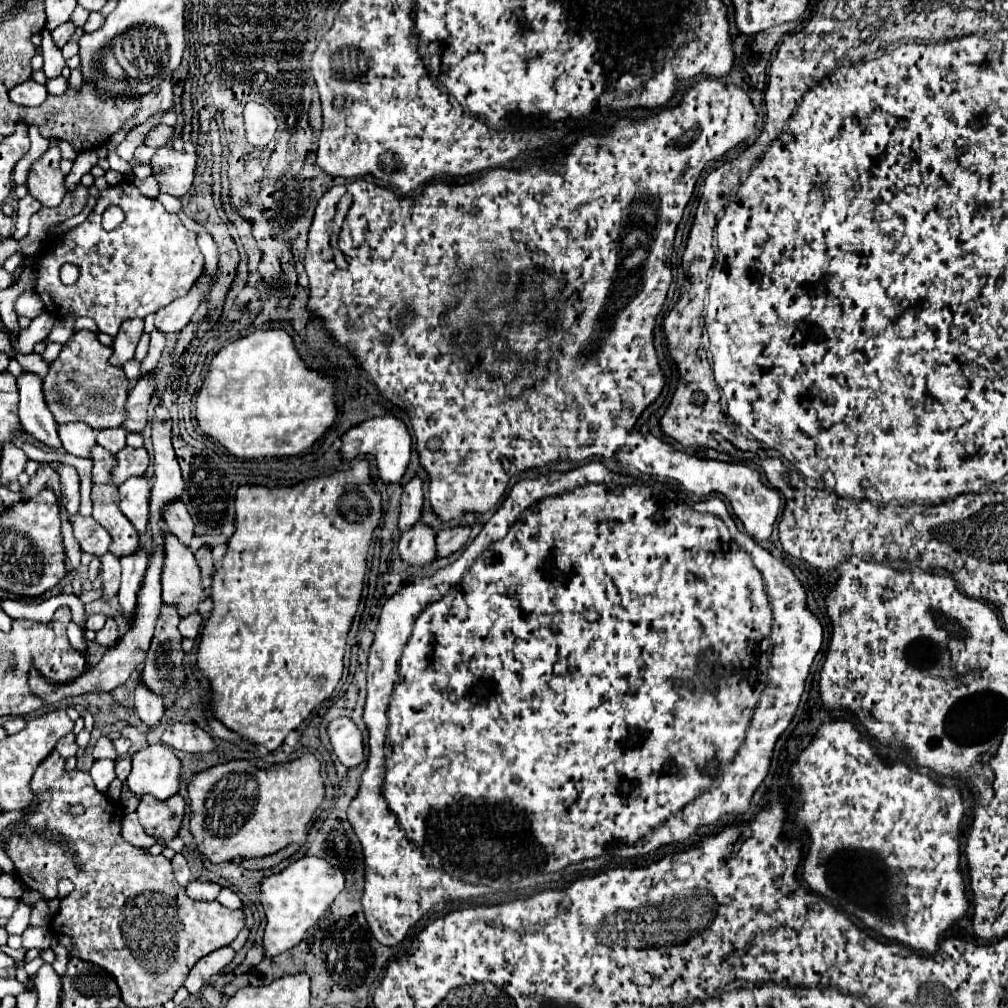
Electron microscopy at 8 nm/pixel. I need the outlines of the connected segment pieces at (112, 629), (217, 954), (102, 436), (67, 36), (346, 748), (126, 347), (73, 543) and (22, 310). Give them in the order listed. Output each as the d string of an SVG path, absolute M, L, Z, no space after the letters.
M109 618L107 624L105 624L105 628L95 634L95 640L93 640L93 642L99 644L99 646L109 646L109 644L113 644L115 640L117 640L117 624L115 624L113 618Z
M223 948L223 950L215 950L215 952L211 952L211 954L207 954L207 956L203 956L193 968L191 968L191 972L189 972L189 976L187 976L187 980L185 980L185 988L191 992L191 994L195 994L211 976L215 976L215 974L219 974L231 960L233 960L233 956L235 956L235 952L233 952L233 948Z
M123 428L99 430L97 432L97 444L107 448L111 454L117 454L125 446L125 436L127 436L127 432Z
M65 22L65 24L57 26L57 28L51 32L53 42L55 42L55 46L57 46L57 48L63 48L63 46L71 40L71 36L73 36L73 34L75 34L75 26L73 26L71 22Z
M335 718L327 726L327 736L329 736L329 742L333 746L333 752L335 752L337 760L345 768L353 768L353 766L363 762L363 758L365 758L363 738L361 738L361 732L359 732L359 728L355 726L353 720Z
M135 318L135 320L123 322L123 326L119 328L119 334L113 340L113 346L111 346L113 354L109 358L109 364L123 366L127 360L131 360L141 334L143 334L143 320Z
M61 514L61 520L63 520L63 546L65 546L65 554L67 554L67 560L71 564L71 570L77 570L79 568L79 558L81 558L81 548L71 532L71 522Z
M27 290L27 292L21 292L17 302L15 302L17 316L26 316L34 319L45 311L45 306L35 291Z

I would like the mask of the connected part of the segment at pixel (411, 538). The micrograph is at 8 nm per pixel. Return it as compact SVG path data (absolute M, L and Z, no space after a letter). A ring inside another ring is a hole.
M417 522L413 530L403 532L399 540L399 556L411 566L427 566L435 560L435 534L423 522Z

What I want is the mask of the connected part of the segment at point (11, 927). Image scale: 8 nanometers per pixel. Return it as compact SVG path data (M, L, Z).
M21 902L21 904L17 906L17 910L13 912L13 916L9 918L9 922L5 924L5 932L7 932L9 936L11 936L11 934L21 936L21 934L25 932L25 928L29 926L29 912L31 912L31 908Z

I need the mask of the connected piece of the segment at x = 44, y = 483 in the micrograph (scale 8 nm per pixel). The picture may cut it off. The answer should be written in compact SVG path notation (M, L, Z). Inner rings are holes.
M45 462L39 466L39 470L35 472L35 476L29 480L29 484L19 490L19 496L21 496L21 498L33 498L33 496L37 496L43 488L51 488L51 490L55 490L55 494L59 494L59 476L57 476L57 472L55 472L49 464L45 464Z

